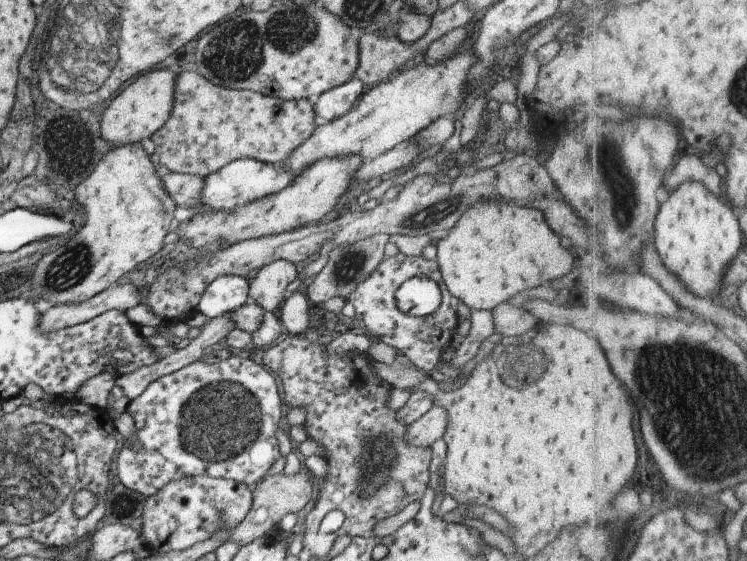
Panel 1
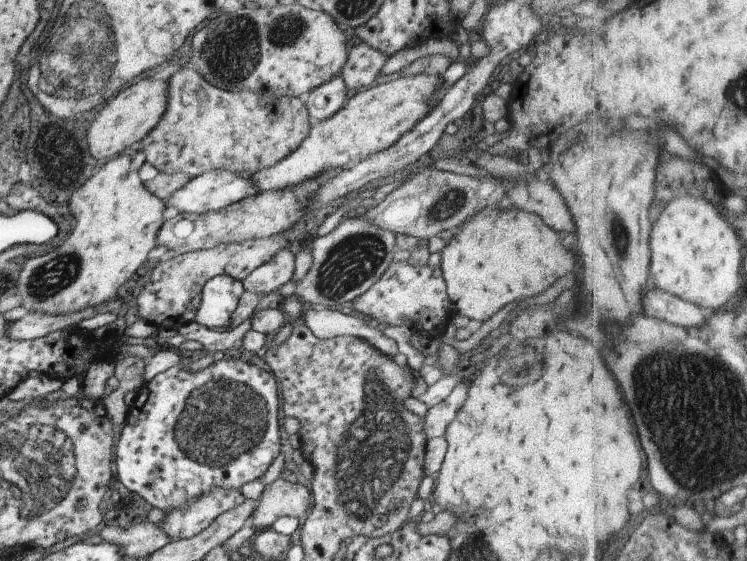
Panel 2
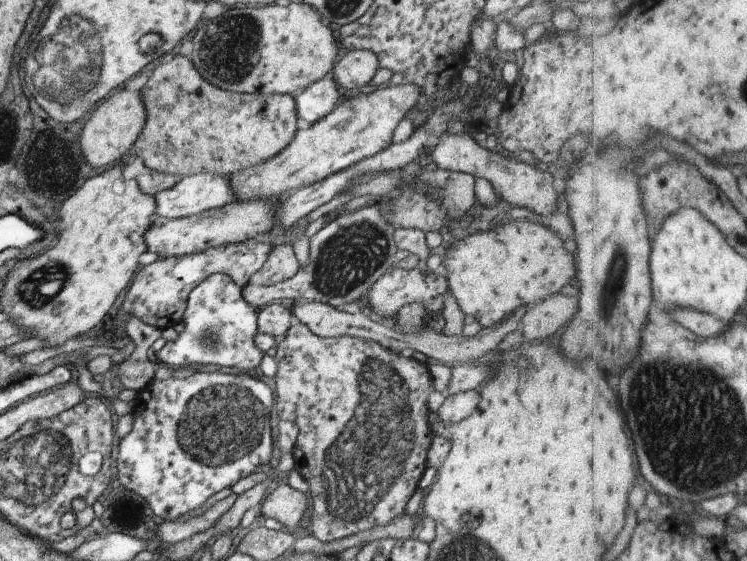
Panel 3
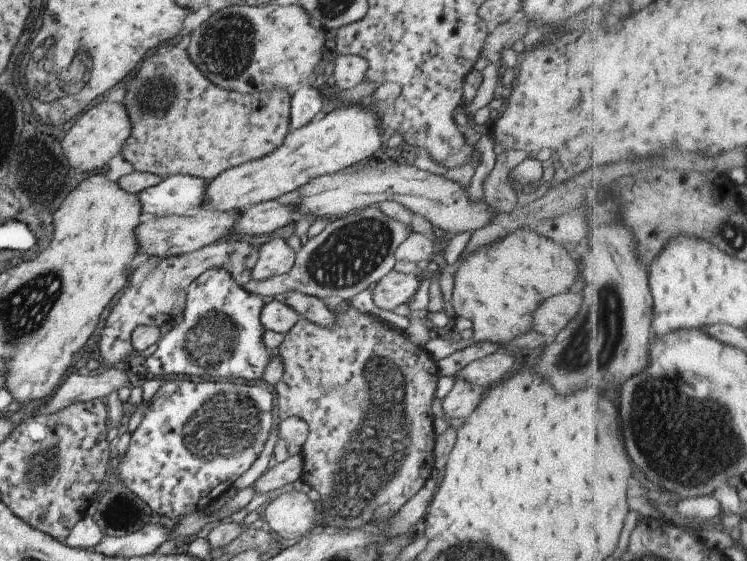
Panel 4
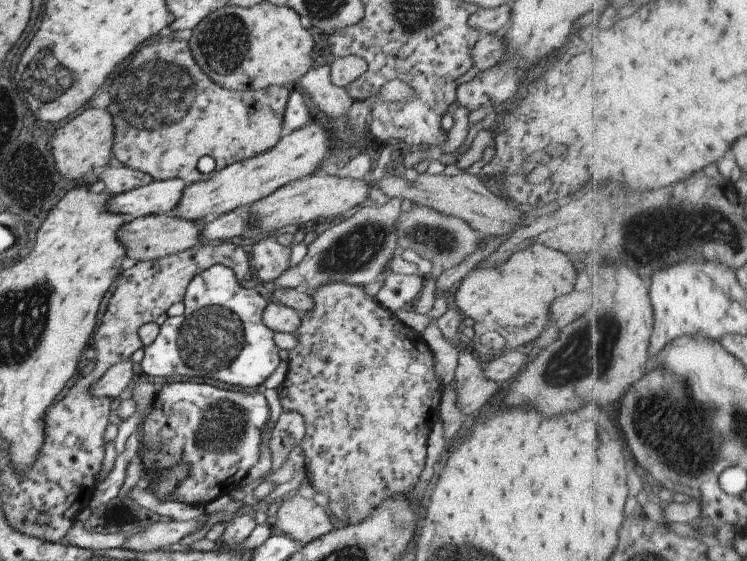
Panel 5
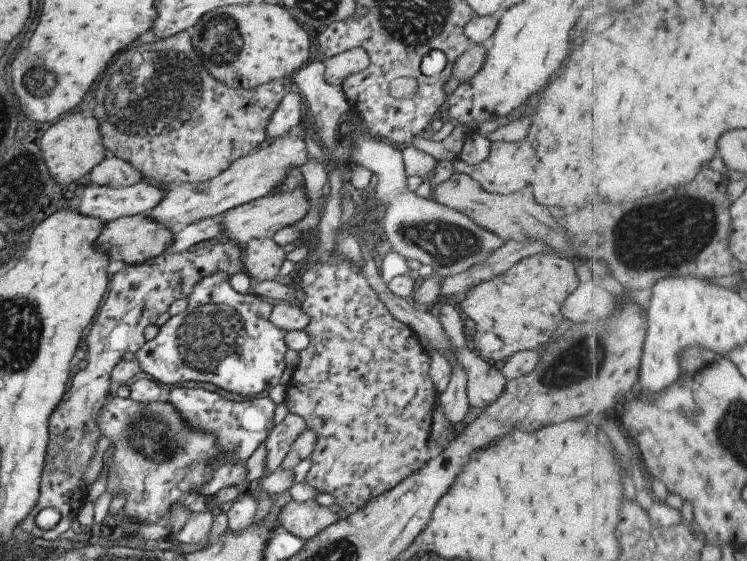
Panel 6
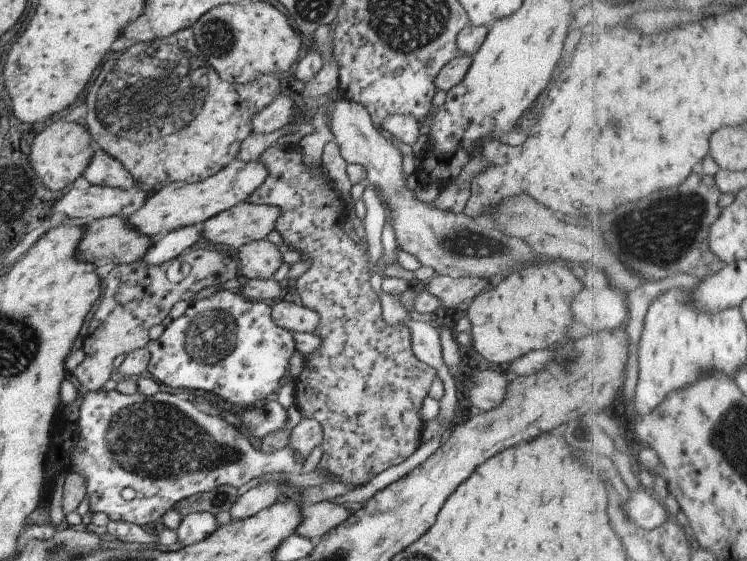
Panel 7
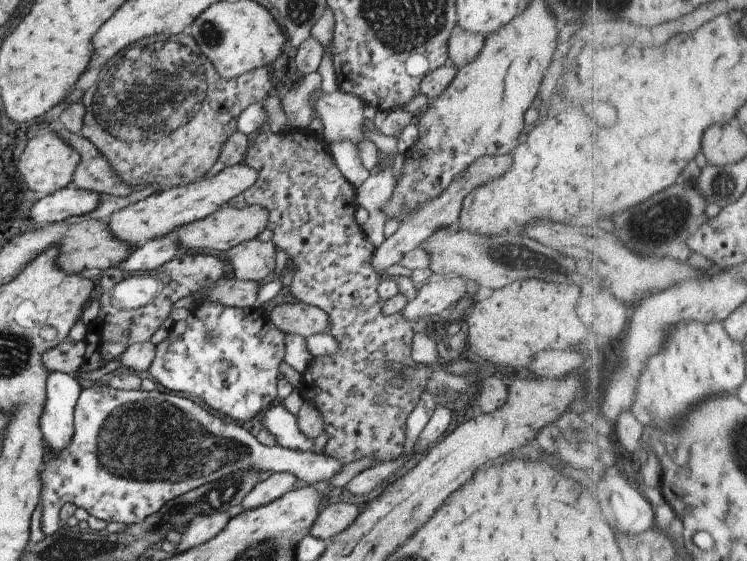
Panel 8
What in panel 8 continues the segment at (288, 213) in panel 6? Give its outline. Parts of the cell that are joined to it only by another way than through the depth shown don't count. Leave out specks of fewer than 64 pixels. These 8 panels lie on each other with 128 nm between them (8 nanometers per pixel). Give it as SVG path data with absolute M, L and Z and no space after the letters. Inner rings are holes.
M228 203L206 218L178 228L177 235L181 247L226 252L236 245L256 239L260 232L266 230L268 222L269 212L265 208L258 205L238 208Z

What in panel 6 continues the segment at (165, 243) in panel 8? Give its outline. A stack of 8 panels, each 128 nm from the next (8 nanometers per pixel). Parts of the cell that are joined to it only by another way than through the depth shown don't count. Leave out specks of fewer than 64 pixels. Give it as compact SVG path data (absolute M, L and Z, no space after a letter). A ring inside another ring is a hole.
M222 216L210 217L197 223L192 223L174 234L174 240L167 252L184 252L200 242L212 240L218 234L223 234Z

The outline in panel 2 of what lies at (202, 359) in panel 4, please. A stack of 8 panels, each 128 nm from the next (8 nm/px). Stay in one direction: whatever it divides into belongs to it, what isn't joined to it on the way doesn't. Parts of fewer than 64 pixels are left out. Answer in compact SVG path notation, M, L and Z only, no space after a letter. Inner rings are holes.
M218 275L204 284L201 304L194 321L211 330L225 328L232 323L231 316L244 294L243 281L228 275Z

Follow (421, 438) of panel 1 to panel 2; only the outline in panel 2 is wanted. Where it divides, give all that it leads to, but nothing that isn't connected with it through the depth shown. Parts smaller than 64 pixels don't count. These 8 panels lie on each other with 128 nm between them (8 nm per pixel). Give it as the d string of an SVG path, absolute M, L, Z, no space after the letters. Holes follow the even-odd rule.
M458 383L452 392L442 401L427 410L423 419L423 434L428 439L444 437L448 425L467 397L468 383Z

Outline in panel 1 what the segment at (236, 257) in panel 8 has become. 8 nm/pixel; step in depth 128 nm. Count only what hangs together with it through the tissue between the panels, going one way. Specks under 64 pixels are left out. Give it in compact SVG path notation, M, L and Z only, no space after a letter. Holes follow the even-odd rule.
M284 259L263 266L256 278L248 281L250 301L262 307L267 314L273 314L286 299L286 288L298 278L300 268Z

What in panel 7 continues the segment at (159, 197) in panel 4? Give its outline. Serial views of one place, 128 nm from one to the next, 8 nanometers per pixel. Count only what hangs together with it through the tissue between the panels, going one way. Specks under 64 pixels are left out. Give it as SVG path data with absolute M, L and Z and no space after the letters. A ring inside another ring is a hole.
M137 184L128 190L100 185L88 190L73 187L54 204L53 210L82 221L114 215L128 218L144 206L149 195Z

